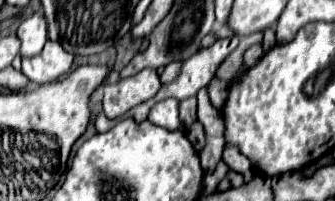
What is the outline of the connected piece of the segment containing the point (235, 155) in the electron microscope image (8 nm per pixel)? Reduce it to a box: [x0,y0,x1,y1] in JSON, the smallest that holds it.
[223,147,253,185]

